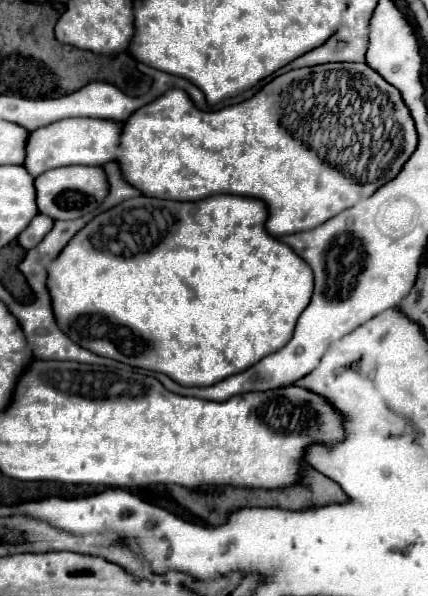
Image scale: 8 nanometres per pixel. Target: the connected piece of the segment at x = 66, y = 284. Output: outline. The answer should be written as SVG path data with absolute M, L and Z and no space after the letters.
M215 194L197 202L171 202L171 200L157 200L147 196L135 196L123 200L111 210L101 212L93 220L89 220L67 242L67 246L59 252L59 256L47 266L47 290L51 296L55 322L81 348L87 348L97 356L105 356L135 368L167 374L171 380L183 386L217 384L219 380L235 372L243 372L243 368L249 368L251 364L259 362L261 356L277 352L279 348L283 348L283 344L287 344L287 340L291 340L297 318L305 310L313 294L311 268L307 268L307 262L299 258L291 248L287 248L287 244L279 242L277 238L265 232L265 220L267 220L265 204L261 200L245 198L245 196L241 198L229 194Z

